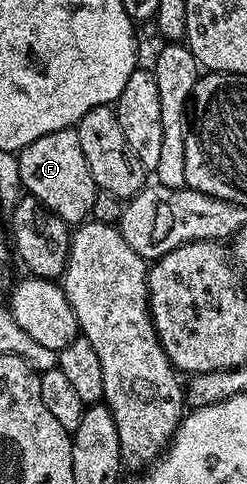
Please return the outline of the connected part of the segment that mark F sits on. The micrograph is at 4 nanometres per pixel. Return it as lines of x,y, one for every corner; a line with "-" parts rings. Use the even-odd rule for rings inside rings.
77,128
52,131
48,135
40,135
36,143
28,143
17,154
18,174
22,180
22,189
29,196
36,198
49,213
55,213
71,227
77,227
91,216
93,203
99,195
99,188
92,179
92,171
88,171
88,159
84,159
84,151
80,151
80,135

